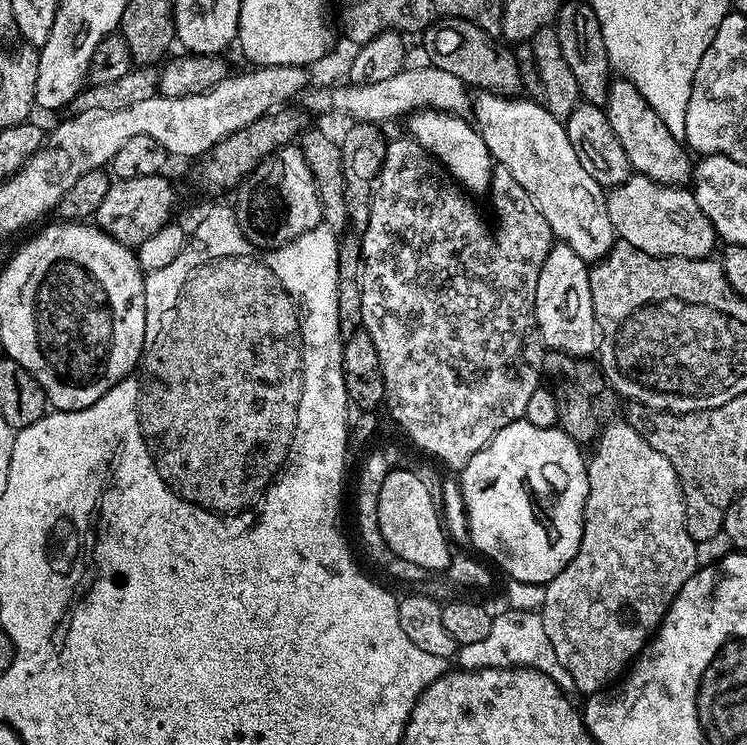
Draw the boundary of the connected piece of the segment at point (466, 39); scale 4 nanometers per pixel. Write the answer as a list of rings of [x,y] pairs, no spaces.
[[[449,16],[438,20],[425,29],[424,46],[428,50],[429,63],[440,70],[453,74],[470,88],[494,94],[513,97],[516,84],[521,84],[521,76],[516,76],[518,68],[512,64],[517,58],[510,58],[511,49],[503,43],[498,44],[491,33],[482,30],[468,19]]]

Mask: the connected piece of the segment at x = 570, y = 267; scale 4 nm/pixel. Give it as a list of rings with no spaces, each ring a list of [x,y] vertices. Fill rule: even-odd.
[[[553,243],[550,254],[546,254],[536,287],[536,325],[545,349],[581,358],[591,357],[597,351],[598,333],[590,298],[588,269],[586,261],[578,258],[578,254],[574,254],[566,243]]]

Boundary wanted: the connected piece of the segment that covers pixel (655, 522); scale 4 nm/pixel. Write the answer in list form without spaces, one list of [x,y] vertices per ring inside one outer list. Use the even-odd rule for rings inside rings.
[[[624,418],[603,425],[595,448],[596,453],[587,461],[588,497],[578,554],[574,554],[562,574],[547,584],[546,600],[538,609],[557,665],[568,671],[569,678],[583,694],[607,689],[611,685],[608,683],[635,661],[645,644],[653,639],[682,586],[686,586],[698,567],[696,541],[686,530],[684,496],[671,462],[658,454],[658,450],[654,450],[640,431]]]

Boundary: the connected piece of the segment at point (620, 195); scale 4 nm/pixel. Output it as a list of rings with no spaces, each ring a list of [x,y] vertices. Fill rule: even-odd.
[[[635,173],[626,183],[611,189],[606,200],[610,222],[617,237],[646,254],[703,260],[709,259],[718,245],[713,223],[698,206],[693,191],[687,187],[656,183]]]

